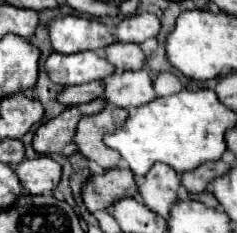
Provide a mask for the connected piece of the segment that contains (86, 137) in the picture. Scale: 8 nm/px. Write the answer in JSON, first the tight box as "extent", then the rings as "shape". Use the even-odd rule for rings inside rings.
{"extent":[75,106,129,170],"shape":[[[107,106],[101,114],[83,116],[77,126],[75,144],[79,152],[83,152],[89,160],[97,162],[105,170],[119,166],[119,154],[103,144],[103,136],[121,128],[127,120],[129,112],[117,106]]]}

